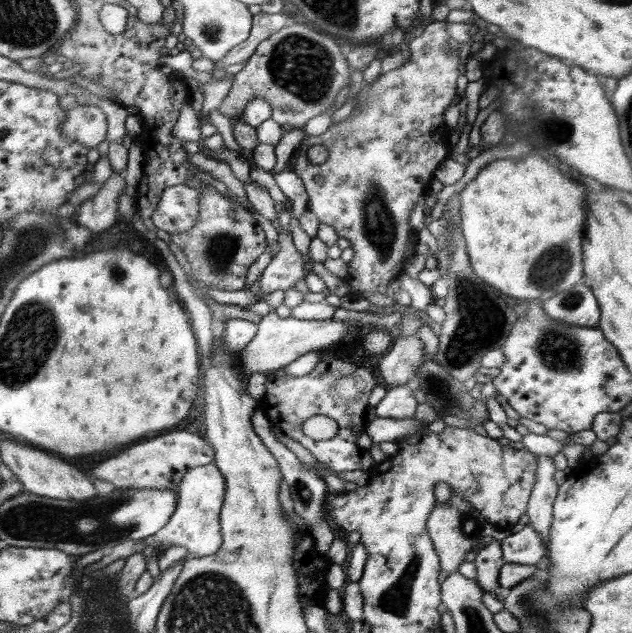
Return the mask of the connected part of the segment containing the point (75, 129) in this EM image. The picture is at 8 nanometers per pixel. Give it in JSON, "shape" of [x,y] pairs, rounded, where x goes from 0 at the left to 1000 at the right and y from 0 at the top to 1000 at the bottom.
{"shape":[[[125,167],[106,175],[97,207],[139,237],[169,218],[169,183],[155,167]]]}

